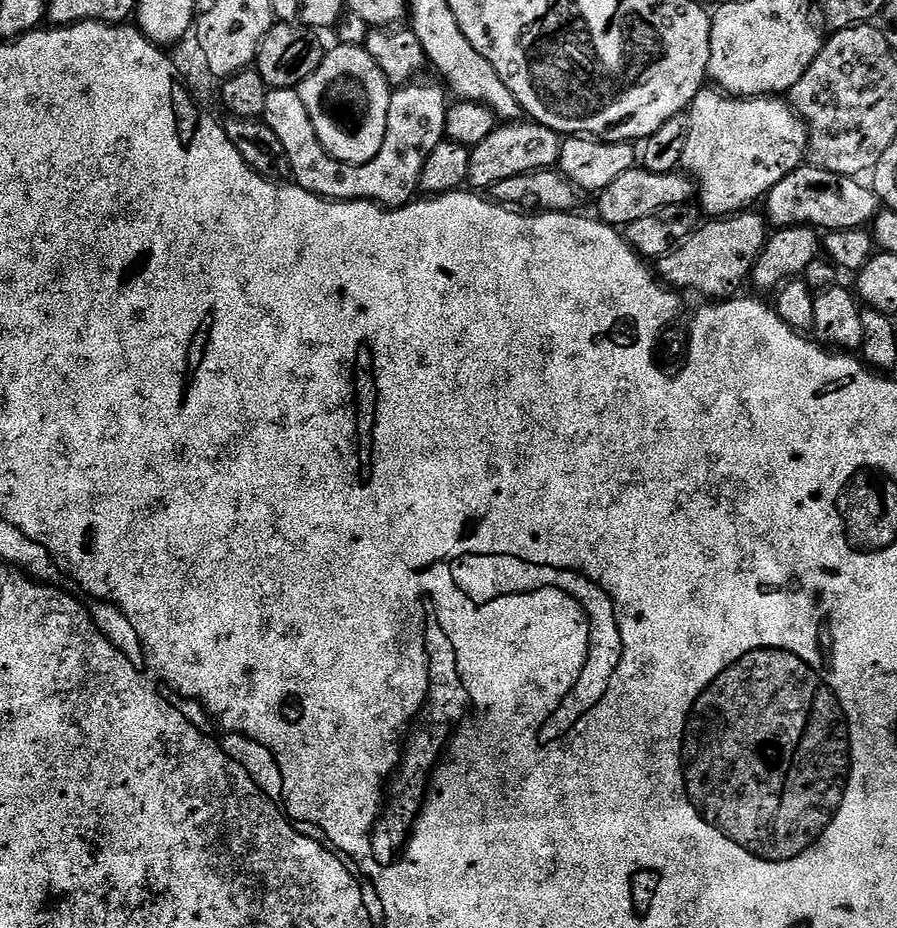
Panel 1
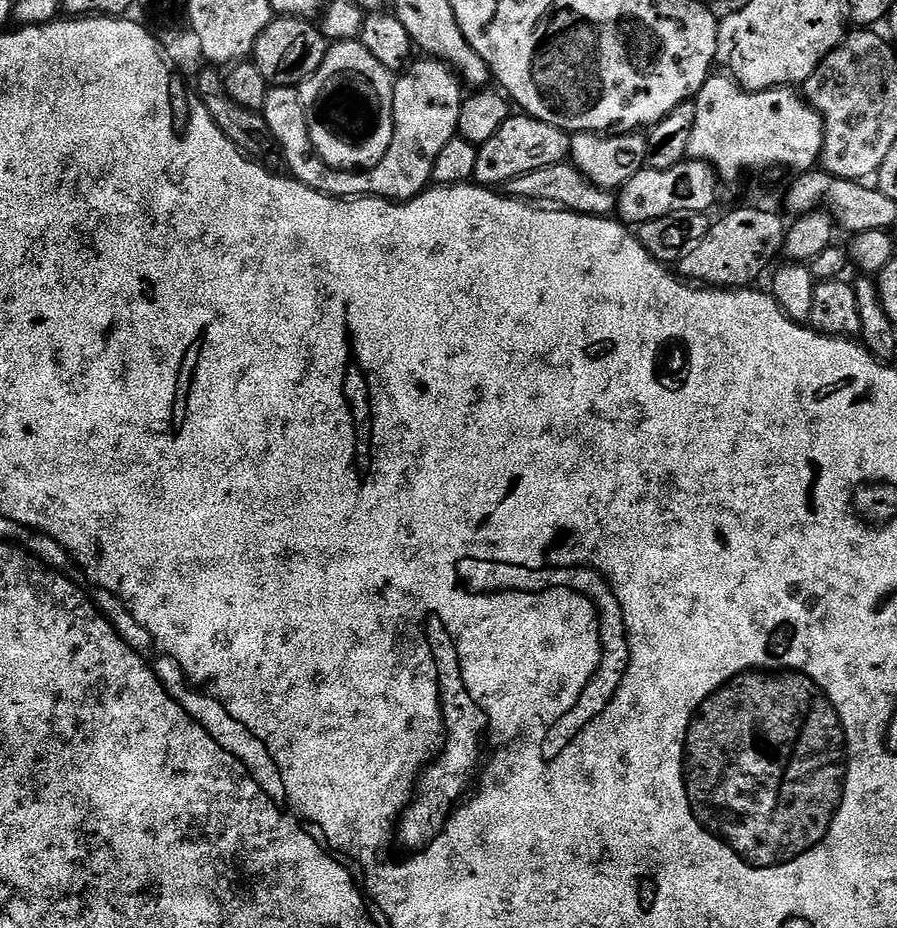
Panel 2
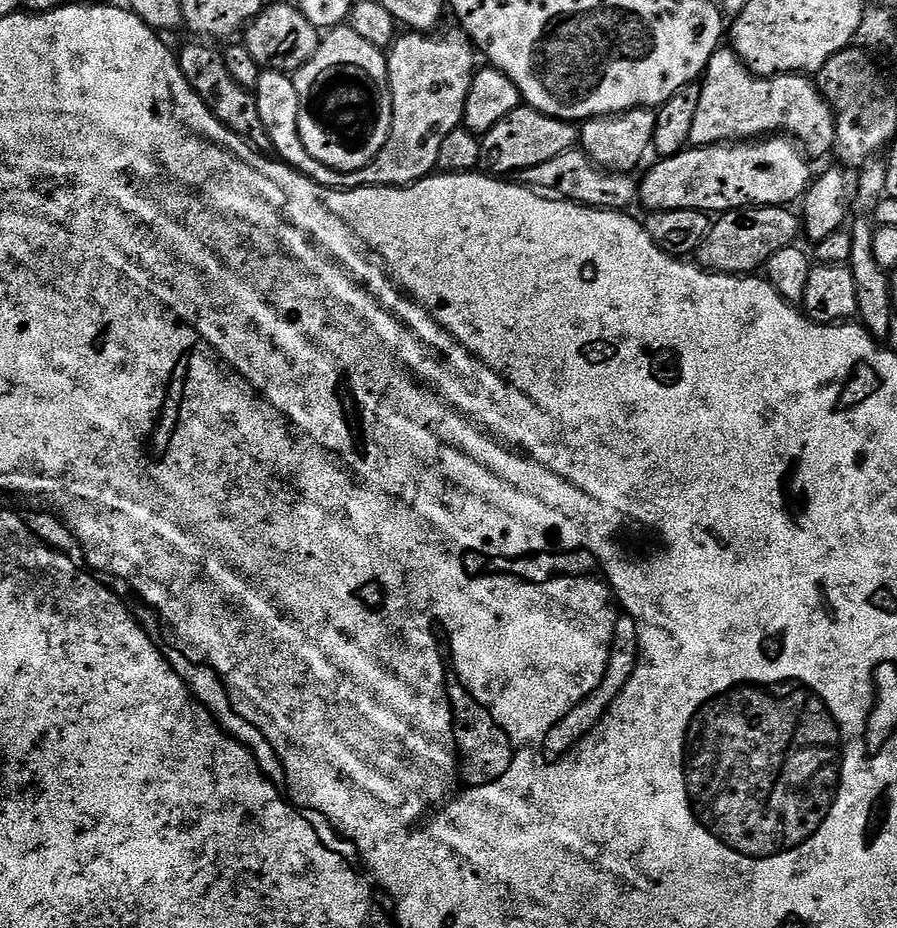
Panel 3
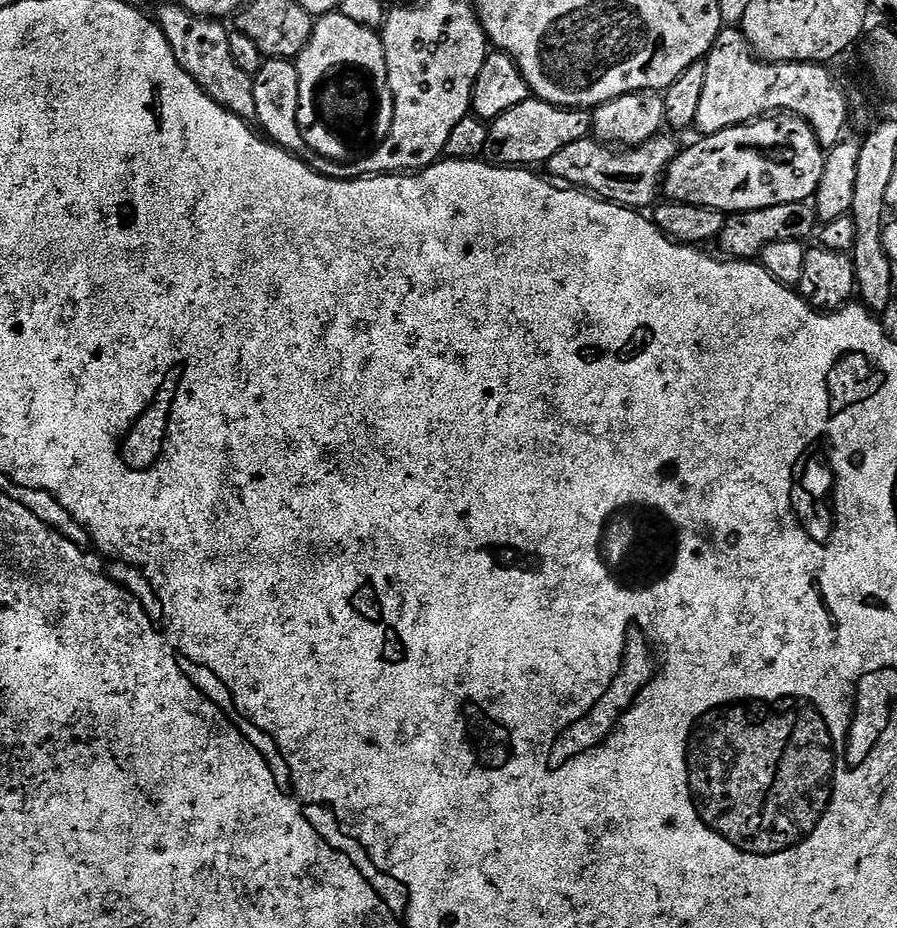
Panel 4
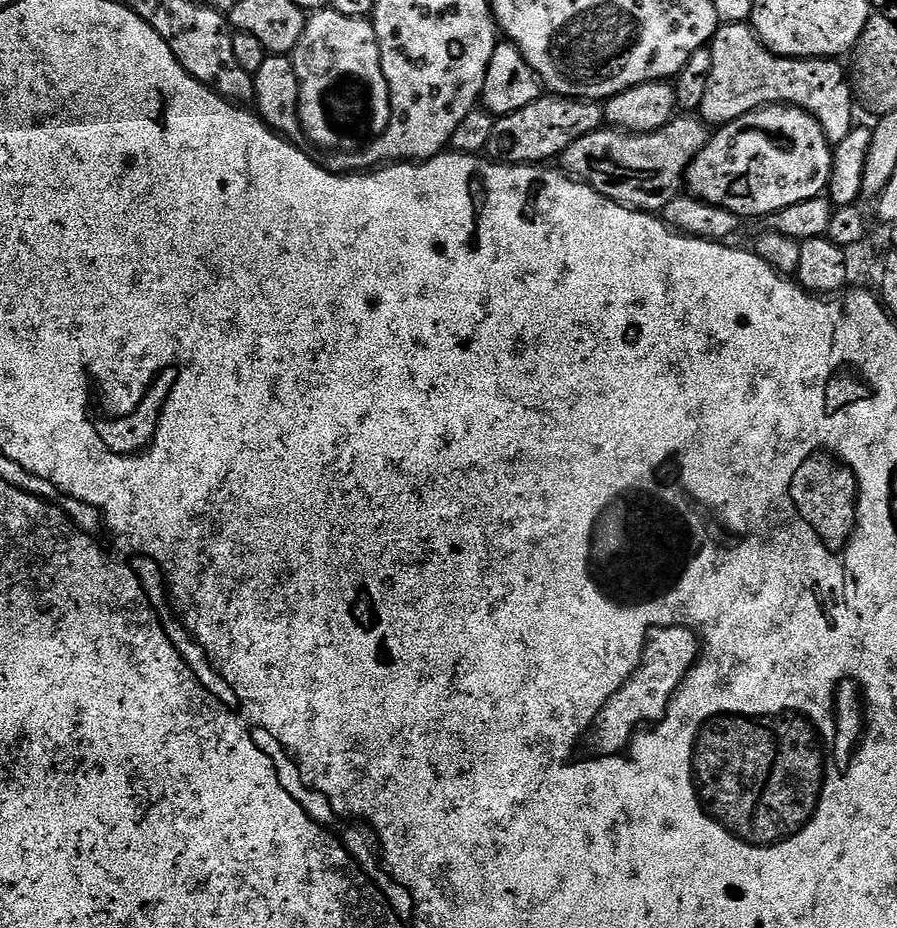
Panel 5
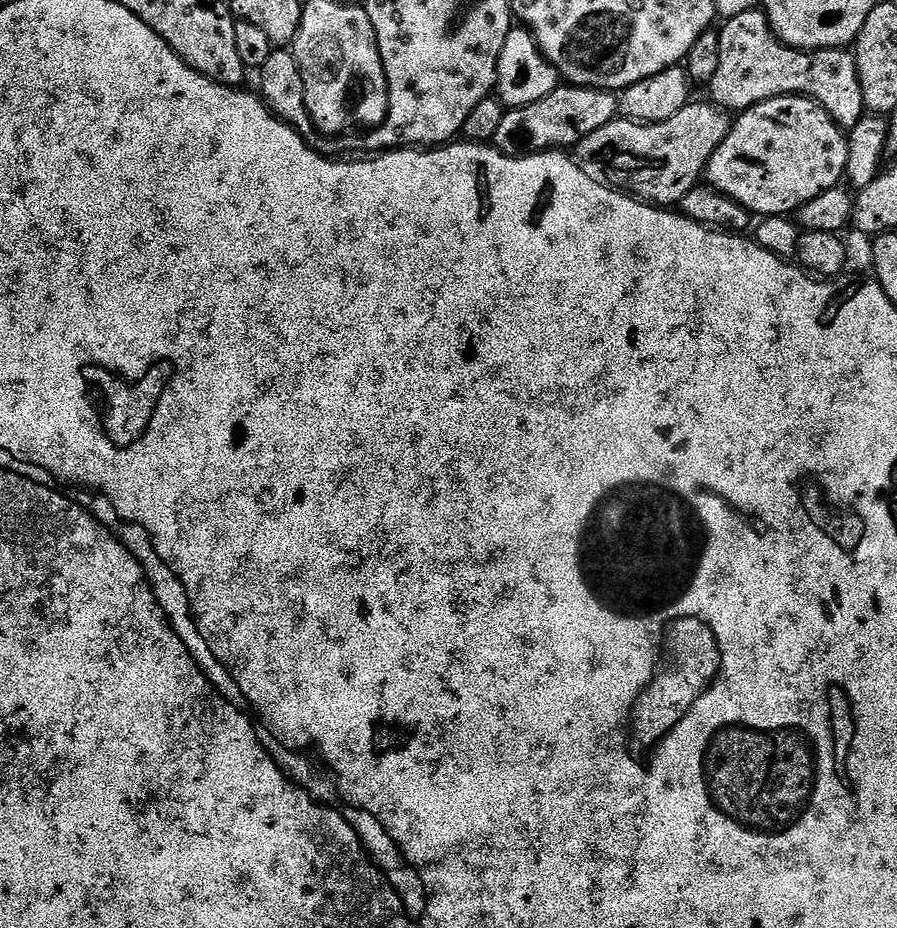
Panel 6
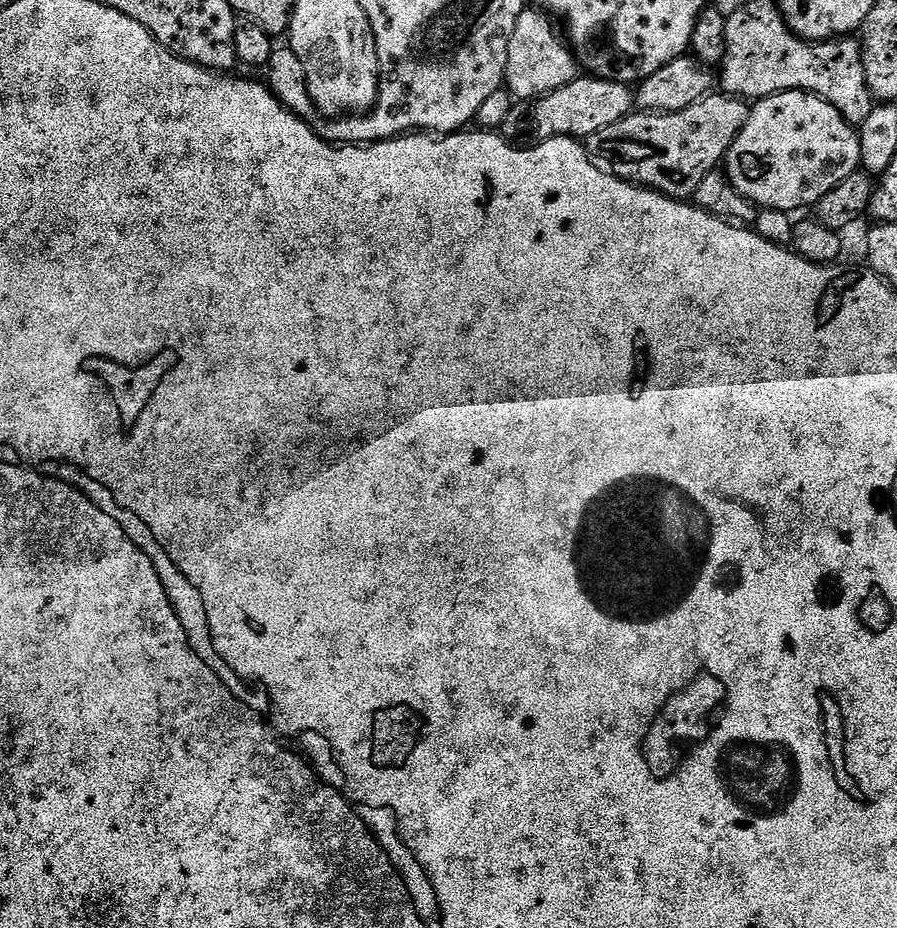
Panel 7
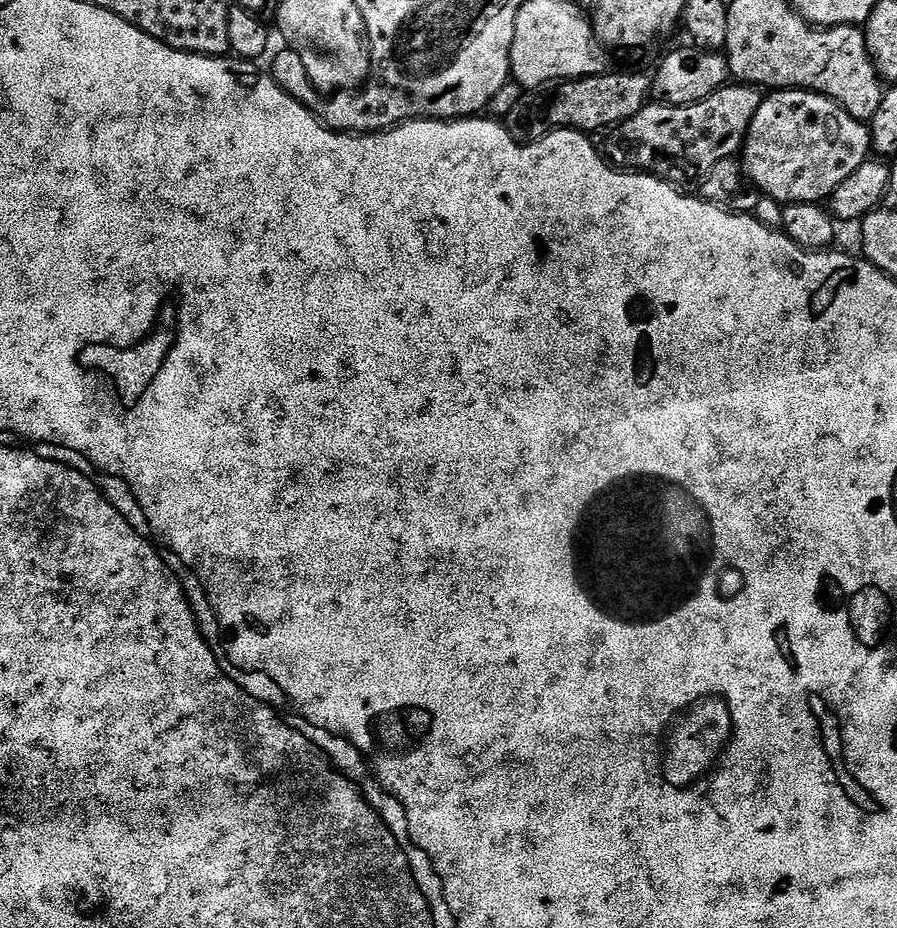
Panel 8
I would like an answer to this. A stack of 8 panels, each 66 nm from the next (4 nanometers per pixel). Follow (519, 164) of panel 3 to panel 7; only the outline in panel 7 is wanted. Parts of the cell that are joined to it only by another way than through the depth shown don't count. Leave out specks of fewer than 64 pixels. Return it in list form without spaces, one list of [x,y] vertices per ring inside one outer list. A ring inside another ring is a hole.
[[[584,74],[574,82],[549,92],[547,96],[539,97],[533,112],[532,107],[528,102],[513,103],[510,118],[502,129],[505,137],[516,138],[512,136],[520,136],[525,131],[524,136],[528,139],[525,141],[528,142],[552,140],[556,136],[587,138],[598,130],[606,130],[606,126],[614,126],[614,122],[629,115],[634,108],[634,92],[629,85],[617,80],[601,80],[599,76]],[[531,124],[533,129],[528,128]]]

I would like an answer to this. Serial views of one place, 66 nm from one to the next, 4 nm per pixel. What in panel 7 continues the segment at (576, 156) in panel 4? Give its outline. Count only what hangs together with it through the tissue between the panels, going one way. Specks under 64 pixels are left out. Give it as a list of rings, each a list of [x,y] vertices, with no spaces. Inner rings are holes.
[[[709,94],[697,104],[691,104],[686,106],[686,110],[677,112],[633,111],[614,122],[614,126],[606,126],[606,130],[598,130],[594,135],[587,137],[588,156],[596,161],[598,170],[617,176],[627,184],[638,184],[641,188],[650,188],[653,192],[671,196],[674,200],[687,201],[695,197],[698,182],[702,182],[706,174],[721,167],[722,161],[727,157],[728,147],[732,145],[734,138],[738,138],[750,111],[749,105],[739,96],[716,95]]]

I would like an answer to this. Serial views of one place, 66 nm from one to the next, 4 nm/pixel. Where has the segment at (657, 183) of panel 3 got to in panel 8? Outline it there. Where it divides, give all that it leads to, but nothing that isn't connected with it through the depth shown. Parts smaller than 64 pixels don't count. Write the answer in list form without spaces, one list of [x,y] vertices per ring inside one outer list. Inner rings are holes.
[[[789,88],[787,90],[776,90],[771,94],[765,95],[758,106],[758,114],[754,114],[754,122],[750,122],[750,130],[748,136],[744,139],[742,149],[742,163],[744,165],[744,175],[747,183],[757,188],[757,193],[766,195],[772,200],[776,200],[782,205],[789,204],[820,204],[827,201],[832,191],[839,186],[845,178],[850,178],[850,174],[854,174],[854,170],[858,170],[858,166],[862,166],[864,160],[869,159],[872,152],[872,134],[867,123],[855,120],[853,116],[844,109],[841,104],[837,104],[835,100],[831,100],[829,96],[819,96],[817,92],[805,92],[799,88]]]

